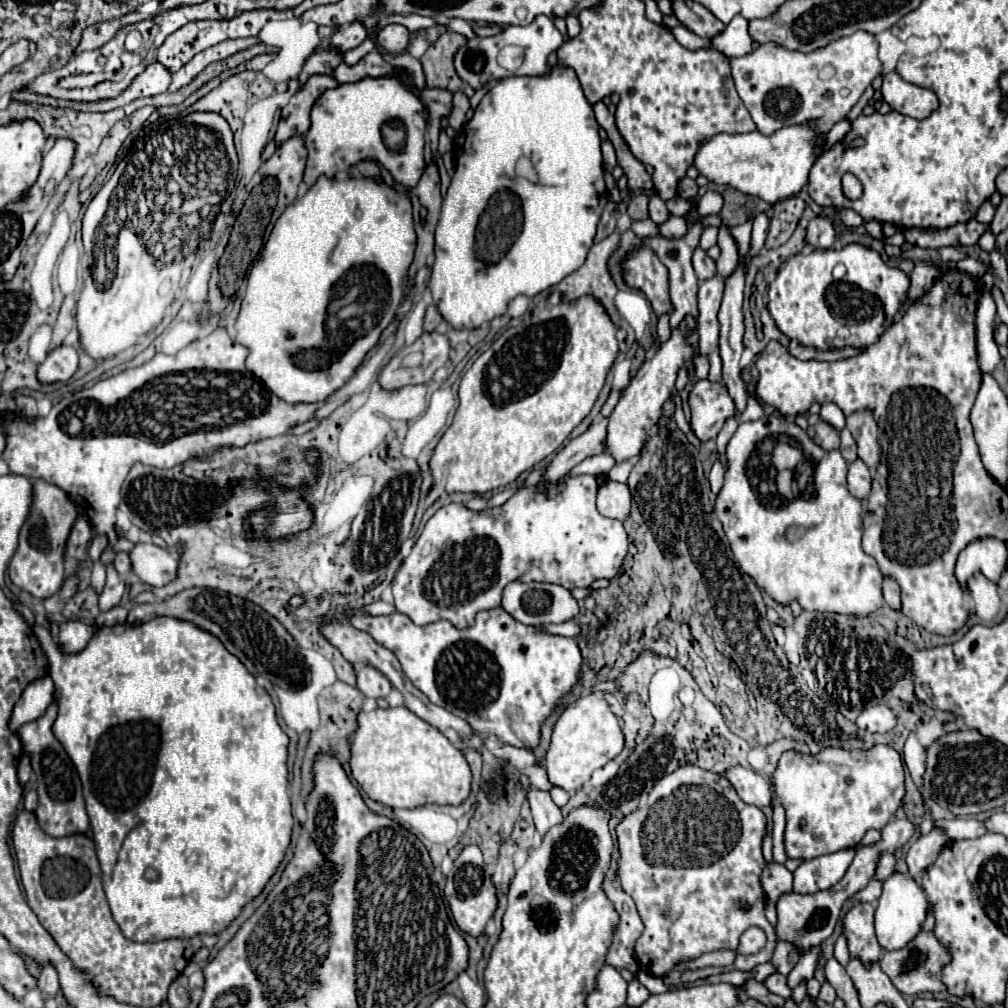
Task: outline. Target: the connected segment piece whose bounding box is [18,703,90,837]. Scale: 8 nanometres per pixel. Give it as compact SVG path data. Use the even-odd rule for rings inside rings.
M52 703L40 719L22 725L18 729L18 735L22 739L24 751L32 755L32 767L38 775L38 797L40 797L40 805L36 809L38 825L52 837L68 837L68 835L76 835L76 833L86 833L90 823L88 823L86 805L84 805L84 797L82 797L82 785L80 785L76 767L52 733L57 709L57 705Z

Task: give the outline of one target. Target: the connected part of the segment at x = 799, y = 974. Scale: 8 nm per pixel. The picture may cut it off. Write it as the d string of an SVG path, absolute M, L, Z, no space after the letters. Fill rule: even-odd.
M814 947L814 949L810 949L808 953L804 953L800 957L800 961L796 963L796 967L788 975L788 985L790 987L796 987L798 983L812 979L814 967L816 967L816 961L818 961L818 955L820 955L820 947Z

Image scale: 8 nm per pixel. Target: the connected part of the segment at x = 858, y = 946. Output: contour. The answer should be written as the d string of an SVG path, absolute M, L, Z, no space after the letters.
M860 903L846 913L844 937L848 941L850 959L858 957L864 965L880 961L882 947L874 935L874 907L870 903Z

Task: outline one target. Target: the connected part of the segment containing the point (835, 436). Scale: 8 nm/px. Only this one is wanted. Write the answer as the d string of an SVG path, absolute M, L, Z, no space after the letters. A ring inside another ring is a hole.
M820 421L818 425L814 427L808 427L808 435L826 451L830 449L838 449L840 445L840 431L834 429L830 423L826 421Z

